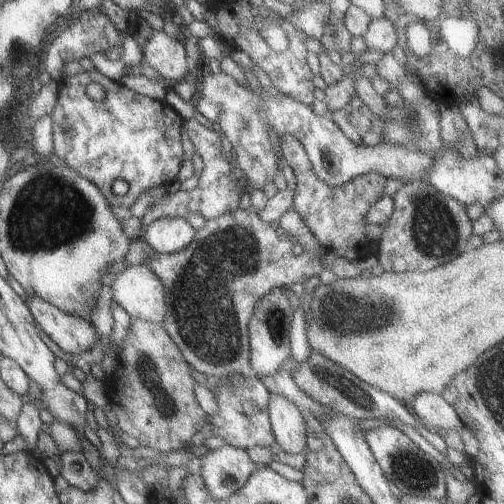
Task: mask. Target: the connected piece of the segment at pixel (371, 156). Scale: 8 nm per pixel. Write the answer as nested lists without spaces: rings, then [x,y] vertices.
[[[201,69],[194,77],[199,92],[199,100],[195,104],[195,110],[207,118],[209,122],[217,127],[217,131],[227,138],[231,144],[232,162],[235,166],[237,175],[243,176],[247,184],[253,189],[261,189],[266,181],[271,181],[275,171],[280,170],[280,166],[275,158],[275,151],[270,146],[271,134],[269,128],[275,132],[278,139],[283,134],[293,136],[298,140],[305,151],[306,157],[310,162],[311,170],[315,176],[325,184],[336,187],[345,184],[348,180],[363,173],[377,173],[386,179],[403,179],[406,181],[416,181],[419,179],[432,164],[432,155],[418,150],[408,151],[395,143],[379,143],[373,146],[355,145],[347,140],[337,125],[329,118],[328,114],[315,115],[311,108],[287,95],[281,94],[277,89],[264,90],[259,96],[247,88],[239,86],[233,78],[223,72],[212,73],[207,69]]]

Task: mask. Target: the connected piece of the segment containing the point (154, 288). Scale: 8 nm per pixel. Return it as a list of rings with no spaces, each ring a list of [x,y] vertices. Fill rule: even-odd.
[[[128,265],[125,270],[116,274],[115,280],[109,285],[111,299],[115,300],[131,319],[160,324],[166,315],[164,289],[162,282],[151,272],[151,269],[147,265]]]

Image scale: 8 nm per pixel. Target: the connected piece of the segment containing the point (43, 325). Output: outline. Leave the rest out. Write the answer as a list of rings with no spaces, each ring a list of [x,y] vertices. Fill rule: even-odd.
[[[26,294],[25,302],[37,326],[55,346],[59,346],[67,354],[87,355],[96,341],[96,334],[89,320],[63,312],[35,295]]]

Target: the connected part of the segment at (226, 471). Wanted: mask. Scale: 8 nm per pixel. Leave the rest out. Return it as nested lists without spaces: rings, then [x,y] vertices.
[[[227,444],[216,449],[201,449],[198,453],[201,458],[198,475],[215,500],[229,497],[259,467],[251,462],[245,450]]]

